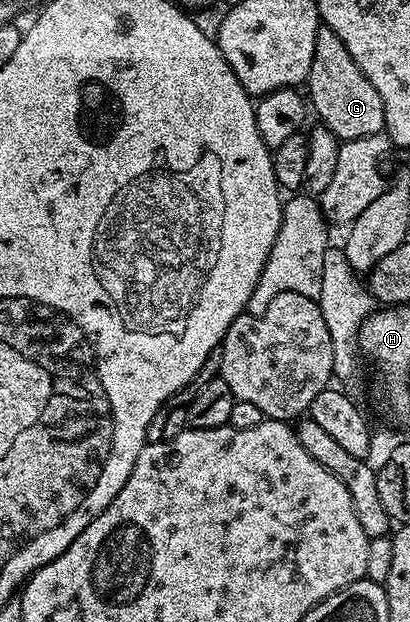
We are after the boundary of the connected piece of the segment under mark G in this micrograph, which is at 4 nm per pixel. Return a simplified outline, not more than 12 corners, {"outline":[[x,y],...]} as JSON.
{"outline":[[320,27],[307,81],[317,120],[344,142],[379,134],[383,98],[339,34]]}

